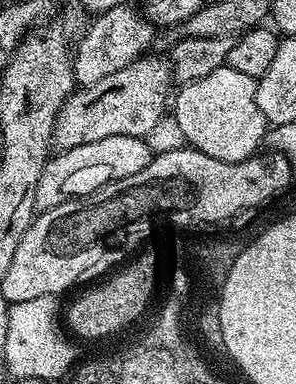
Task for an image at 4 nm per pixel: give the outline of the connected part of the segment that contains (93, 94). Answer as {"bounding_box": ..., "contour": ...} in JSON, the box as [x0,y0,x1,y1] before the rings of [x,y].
{"bounding_box":[53,52,174,149],"contour":[[[150,52],[120,68],[120,72],[104,76],[104,80],[96,80],[75,89],[58,113],[54,125],[53,149],[80,148],[80,144],[96,144],[100,140],[108,140],[108,136],[146,138],[167,113],[173,82],[174,67],[171,59],[161,53]]]}

